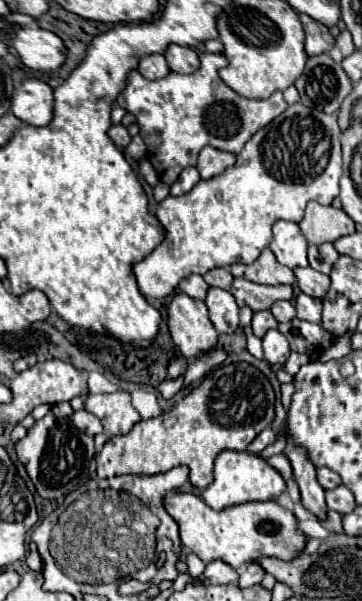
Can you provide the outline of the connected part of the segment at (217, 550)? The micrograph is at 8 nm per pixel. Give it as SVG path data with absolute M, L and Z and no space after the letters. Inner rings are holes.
M172 493L172 495L164 497L164 507L174 517L174 521L180 525L182 543L192 553L196 553L204 563L220 559L220 561L226 561L228 565L234 565L234 569L236 569L236 567L240 567L252 559L258 559L258 557L276 557L282 561L292 561L294 557L298 557L298 553L302 553L302 549L306 547L306 541L308 541L306 535L298 529L298 521L296 521L294 513L284 509L278 501L242 503L242 505L226 507L222 511L214 511L200 497L196 497L192 493Z

